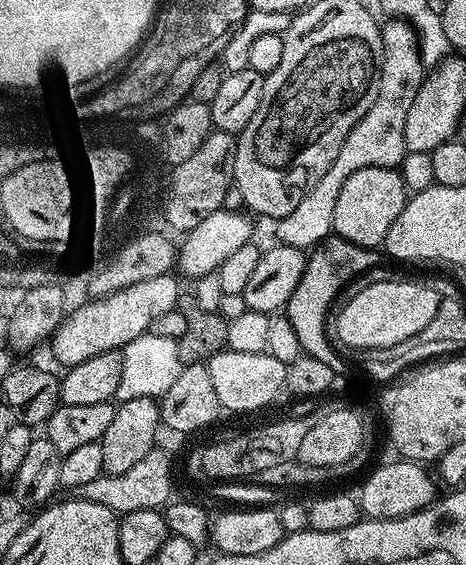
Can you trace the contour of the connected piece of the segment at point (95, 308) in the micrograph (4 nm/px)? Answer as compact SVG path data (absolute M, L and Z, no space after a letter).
M173 274L147 278L147 282L135 282L135 286L127 286L110 296L86 299L86 304L79 305L73 313L70 311L52 332L54 358L61 366L87 362L87 358L95 358L95 354L116 352L135 338L146 335L154 318L178 307L183 289L176 279Z

